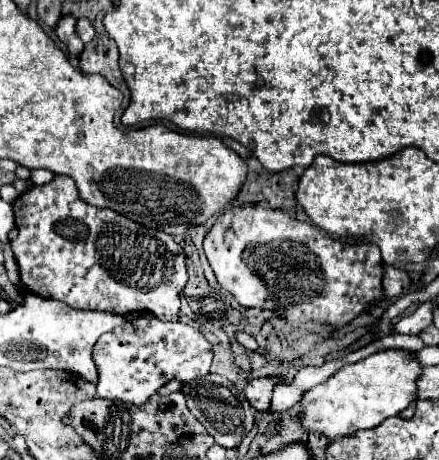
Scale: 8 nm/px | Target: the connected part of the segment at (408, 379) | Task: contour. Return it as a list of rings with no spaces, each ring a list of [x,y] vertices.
[[[397,348],[375,352],[355,364],[345,364],[325,382],[303,394],[303,426],[323,432],[329,440],[375,428],[417,400],[417,380],[421,370],[423,366],[413,352]]]

